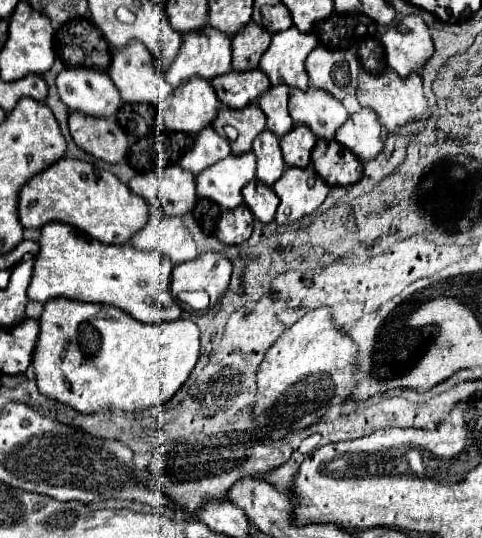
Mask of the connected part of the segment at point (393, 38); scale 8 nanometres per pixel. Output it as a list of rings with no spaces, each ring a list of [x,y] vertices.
[[[408,16],[396,28],[386,28],[382,40],[388,56],[388,66],[402,78],[420,74],[424,64],[434,54],[428,28],[418,16]]]

